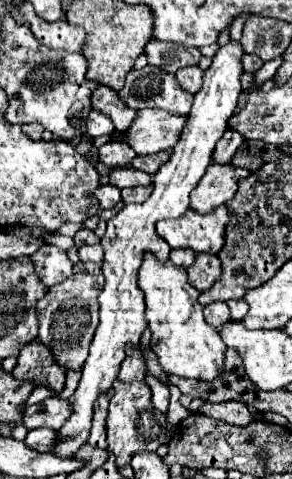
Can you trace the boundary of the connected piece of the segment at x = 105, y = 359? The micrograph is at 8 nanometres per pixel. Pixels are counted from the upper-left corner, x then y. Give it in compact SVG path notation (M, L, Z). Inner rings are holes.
M230 40L226 46L222 46L214 54L210 68L204 70L204 86L200 88L200 92L194 94L194 104L188 114L188 124L184 124L184 132L180 134L180 140L176 142L170 160L162 164L160 170L154 174L154 182L152 182L154 190L150 198L142 204L126 204L108 222L106 234L100 240L104 248L102 272L106 278L104 290L98 296L100 324L90 344L90 354L88 354L88 360L84 362L78 388L68 398L68 404L72 404L72 416L58 430L60 440L50 450L56 456L74 458L76 450L88 442L94 402L98 400L100 394L106 394L112 388L112 382L116 380L120 364L126 356L126 344L138 344L142 332L146 330L144 292L140 292L138 288L138 268L146 252L154 254L160 262L166 262L170 256L172 248L168 246L166 240L162 240L156 234L154 226L158 220L164 220L164 218L180 218L188 210L188 194L204 176L210 164L214 146L222 138L224 130L228 128L228 120L236 108L238 94L242 90L240 88L240 76L244 72L242 56L244 56L244 50L240 48L240 42L236 40Z

